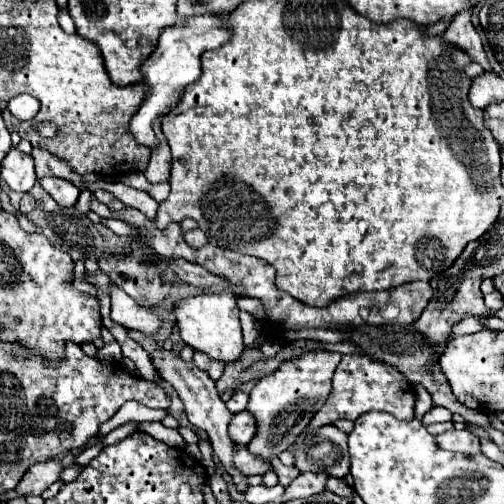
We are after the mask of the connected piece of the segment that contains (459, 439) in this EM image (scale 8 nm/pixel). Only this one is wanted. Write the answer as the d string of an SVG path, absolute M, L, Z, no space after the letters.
M451 430L437 436L437 444L443 450L461 452L461 454L477 454L479 452L479 438L469 430Z

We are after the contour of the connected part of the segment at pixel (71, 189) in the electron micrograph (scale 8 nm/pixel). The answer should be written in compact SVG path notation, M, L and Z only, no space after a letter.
M45 178L39 180L41 186L45 188L47 194L53 196L53 200L61 206L75 206L77 198L79 198L79 188L69 184L67 180L53 180L53 178Z

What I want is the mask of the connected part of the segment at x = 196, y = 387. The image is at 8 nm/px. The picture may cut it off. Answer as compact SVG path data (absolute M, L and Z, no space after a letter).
M129 330L129 336L147 350L147 354L153 358L153 364L155 364L157 372L161 374L161 378L167 380L167 382L177 390L179 398L181 398L183 404L185 404L185 412L187 412L189 422L209 434L209 440L211 440L211 446L213 446L215 456L217 456L219 462L225 466L225 470L231 474L231 478L233 478L235 486L239 488L239 492L243 492L243 490L247 488L247 484L243 482L243 474L233 468L233 462L231 462L231 458L233 458L233 442L231 442L229 436L227 436L227 424L229 424L229 420L231 420L231 412L227 410L225 402L221 400L221 396L219 396L217 388L215 388L215 382L213 382L209 376L205 376L205 372L201 372L197 366L185 364L183 360L179 360L179 358L173 356L171 352L161 350L161 348L155 344L155 340L149 338L149 336L145 336L143 332Z

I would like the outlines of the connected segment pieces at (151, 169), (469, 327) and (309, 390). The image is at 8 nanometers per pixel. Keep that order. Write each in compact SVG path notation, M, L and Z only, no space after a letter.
M157 120L153 124L155 134L159 138L159 148L155 152L151 152L151 160L147 170L143 172L143 176L147 178L149 184L161 184L161 182L169 182L169 170L171 170L171 152L169 152L169 144L161 132L161 120Z
M471 316L471 318L461 320L461 322L455 324L455 328L453 328L453 336L463 336L463 334L473 334L473 332L483 330L483 328L485 328L485 324L483 324L485 318L487 318L487 316Z
M309 352L305 356L283 362L273 374L257 380L247 404L247 412L251 412L257 424L257 432L247 444L247 450L251 454L269 458L293 446L295 438L303 432L313 414L325 404L331 390L331 378L339 360L341 354L337 352Z

